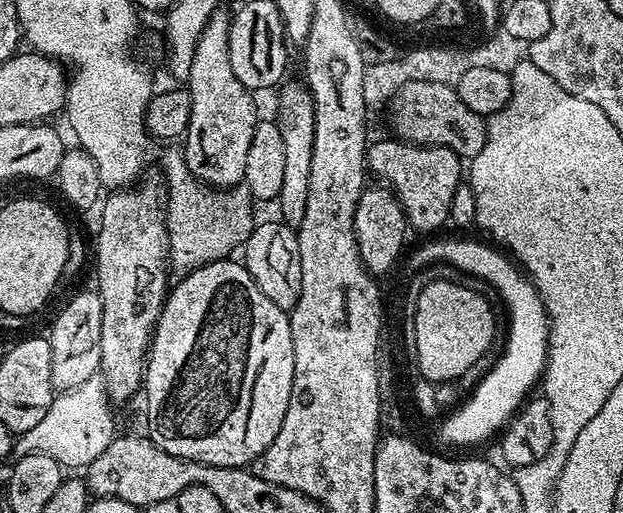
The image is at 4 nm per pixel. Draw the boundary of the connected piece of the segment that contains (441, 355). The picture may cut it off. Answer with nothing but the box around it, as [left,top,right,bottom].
[415,282,495,382]

